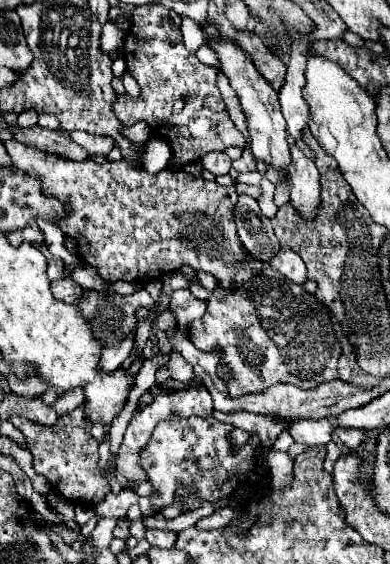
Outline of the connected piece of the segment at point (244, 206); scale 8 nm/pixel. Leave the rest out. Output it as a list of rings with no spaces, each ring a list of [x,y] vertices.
[[[239,195],[233,213],[237,221],[237,235],[243,247],[253,257],[267,263],[281,249],[281,245],[273,233],[269,219],[261,213],[257,199],[249,195]]]

